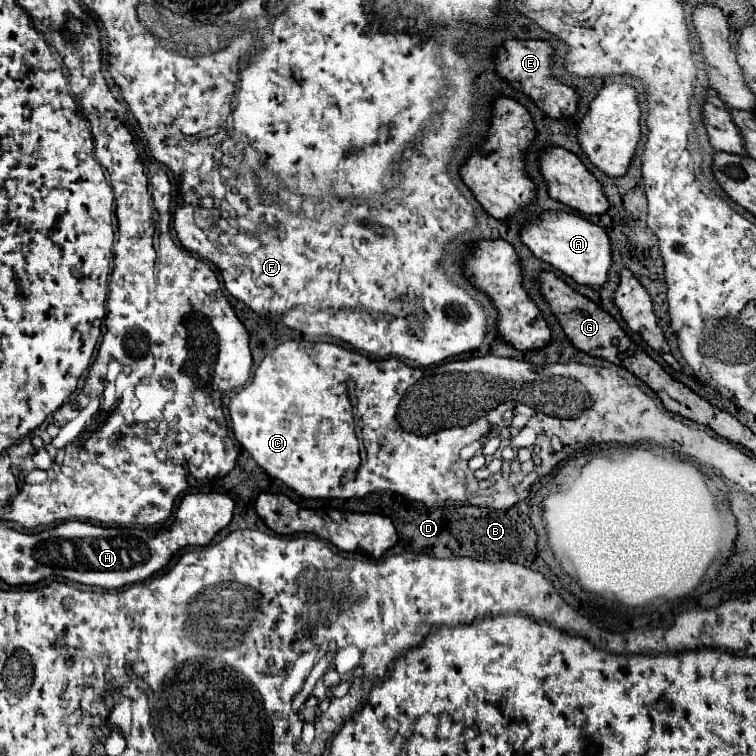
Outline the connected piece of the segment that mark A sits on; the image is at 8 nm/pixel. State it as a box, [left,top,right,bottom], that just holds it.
[521,211,613,289]

